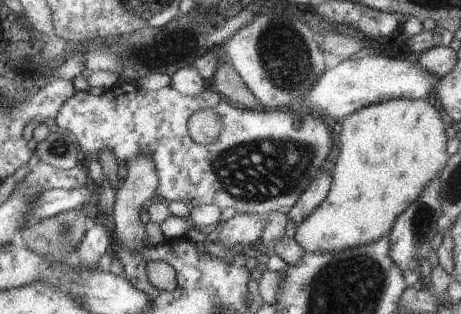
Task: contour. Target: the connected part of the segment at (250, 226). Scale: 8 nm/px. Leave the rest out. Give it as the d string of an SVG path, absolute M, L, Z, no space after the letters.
M237 212L231 219L220 222L221 232L217 244L233 248L237 243L251 247L263 233L267 217L262 219L258 214Z

